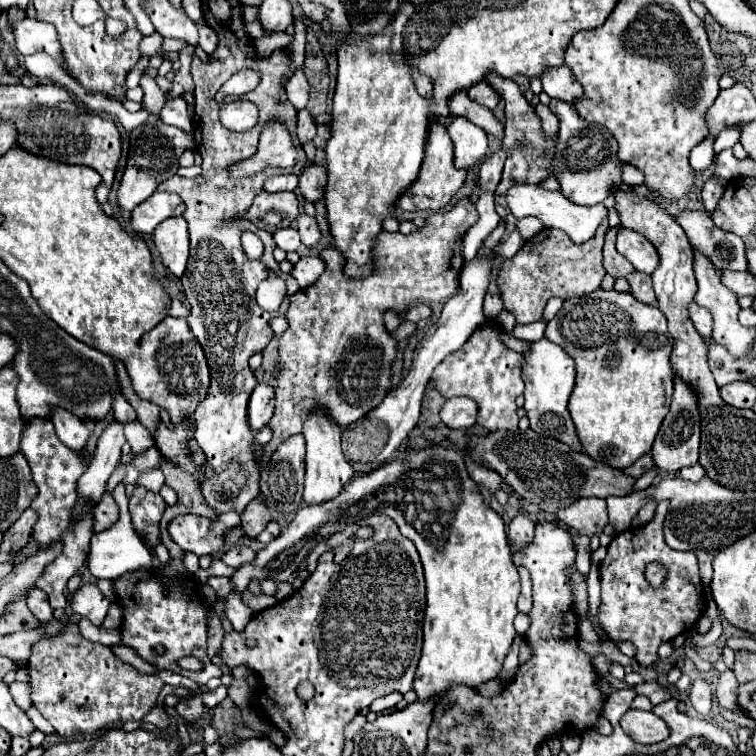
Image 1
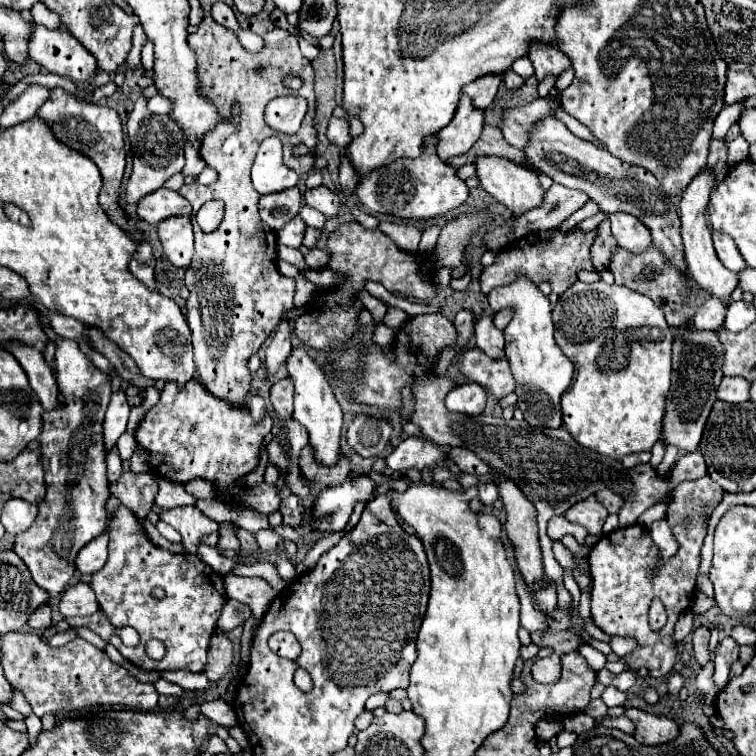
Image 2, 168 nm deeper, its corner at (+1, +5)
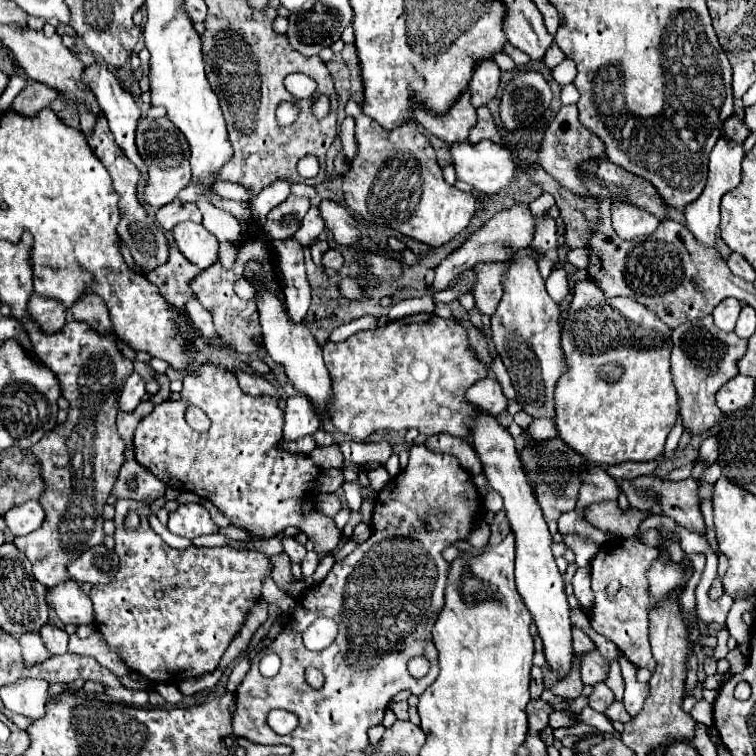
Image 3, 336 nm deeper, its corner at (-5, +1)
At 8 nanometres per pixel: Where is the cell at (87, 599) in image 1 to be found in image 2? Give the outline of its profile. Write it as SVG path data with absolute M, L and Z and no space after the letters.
M78 582L78 584L64 590L64 594L60 598L60 604L58 604L58 610L64 618L90 616L98 610L98 602L96 602L96 596L94 596L92 588L88 584Z

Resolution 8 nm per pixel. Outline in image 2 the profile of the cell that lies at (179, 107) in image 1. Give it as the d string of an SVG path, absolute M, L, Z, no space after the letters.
M154 96L148 100L148 110L154 114L168 114L170 102L166 102L166 98L162 98L162 96Z

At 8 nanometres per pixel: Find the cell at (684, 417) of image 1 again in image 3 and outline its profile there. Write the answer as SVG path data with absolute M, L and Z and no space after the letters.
M712 316L686 322L672 330L672 378L678 392L678 408L684 430L692 436L700 436L718 424L722 412L716 406L718 390L738 374L738 360L746 352L746 340L734 332L722 332L714 326Z

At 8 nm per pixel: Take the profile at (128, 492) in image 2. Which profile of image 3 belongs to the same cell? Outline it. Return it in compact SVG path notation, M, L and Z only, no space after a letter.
M136 460L124 462L118 474L118 484L114 484L112 494L116 498L130 498L152 504L156 498L162 498L166 484L158 480L150 470L140 466Z

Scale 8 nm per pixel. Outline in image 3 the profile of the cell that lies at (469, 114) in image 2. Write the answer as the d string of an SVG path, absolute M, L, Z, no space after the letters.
M466 90L462 98L454 104L454 110L442 118L434 118L426 114L420 106L416 106L416 122L430 134L434 134L444 144L460 144L468 140L472 126L476 126L476 108L470 104L470 92Z

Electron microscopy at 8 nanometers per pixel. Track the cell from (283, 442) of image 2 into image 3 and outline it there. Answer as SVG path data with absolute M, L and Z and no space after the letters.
M302 394L286 400L284 408L284 440L298 440L302 436L312 436L320 428L318 418L314 418L314 410L310 410L310 402Z

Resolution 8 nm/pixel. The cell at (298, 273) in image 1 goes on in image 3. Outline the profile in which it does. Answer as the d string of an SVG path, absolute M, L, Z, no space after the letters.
M330 248L324 256L322 256L322 264L324 264L324 268L326 270L340 270L340 266L342 266L342 254L338 252L338 250L334 250L334 248Z

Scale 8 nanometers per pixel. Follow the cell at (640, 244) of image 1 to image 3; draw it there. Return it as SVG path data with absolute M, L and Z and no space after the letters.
M616 202L612 204L612 226L616 230L616 234L622 240L634 240L640 236L650 236L660 220L652 214L646 214L644 210L630 206L628 202Z

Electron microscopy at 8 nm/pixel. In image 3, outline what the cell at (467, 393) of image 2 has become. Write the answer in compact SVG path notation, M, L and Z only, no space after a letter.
M484 378L470 386L464 394L466 402L470 402L478 412L498 416L506 408L506 396L502 394L502 388L496 380Z

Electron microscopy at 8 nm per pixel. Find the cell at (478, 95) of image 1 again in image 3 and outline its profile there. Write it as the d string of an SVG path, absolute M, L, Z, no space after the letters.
M482 62L478 64L478 70L474 70L474 78L470 80L470 94L472 94L472 106L480 108L486 106L500 88L500 68L496 62Z

